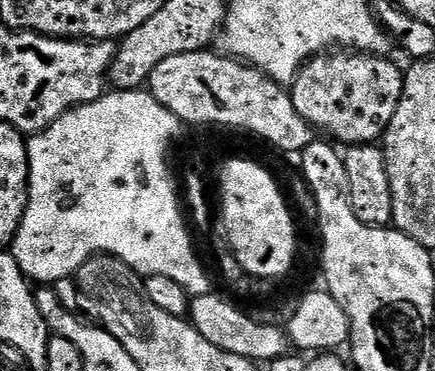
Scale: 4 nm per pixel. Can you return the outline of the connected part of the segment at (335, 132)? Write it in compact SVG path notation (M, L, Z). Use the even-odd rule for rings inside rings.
M333 50L306 60L291 85L295 110L303 114L312 129L326 132L330 136L326 137L338 145L380 141L391 118L395 118L405 81L402 65L385 59L389 58L381 54Z

